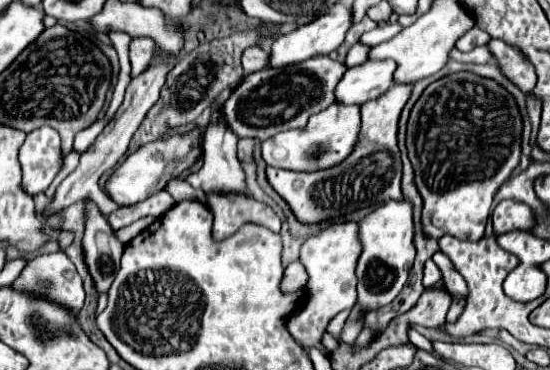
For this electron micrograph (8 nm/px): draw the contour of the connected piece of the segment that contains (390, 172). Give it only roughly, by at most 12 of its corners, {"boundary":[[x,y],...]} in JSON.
{"boundary":[[411,86],[361,104],[341,164],[310,173],[270,166],[270,185],[315,226],[401,200],[397,122]]}

